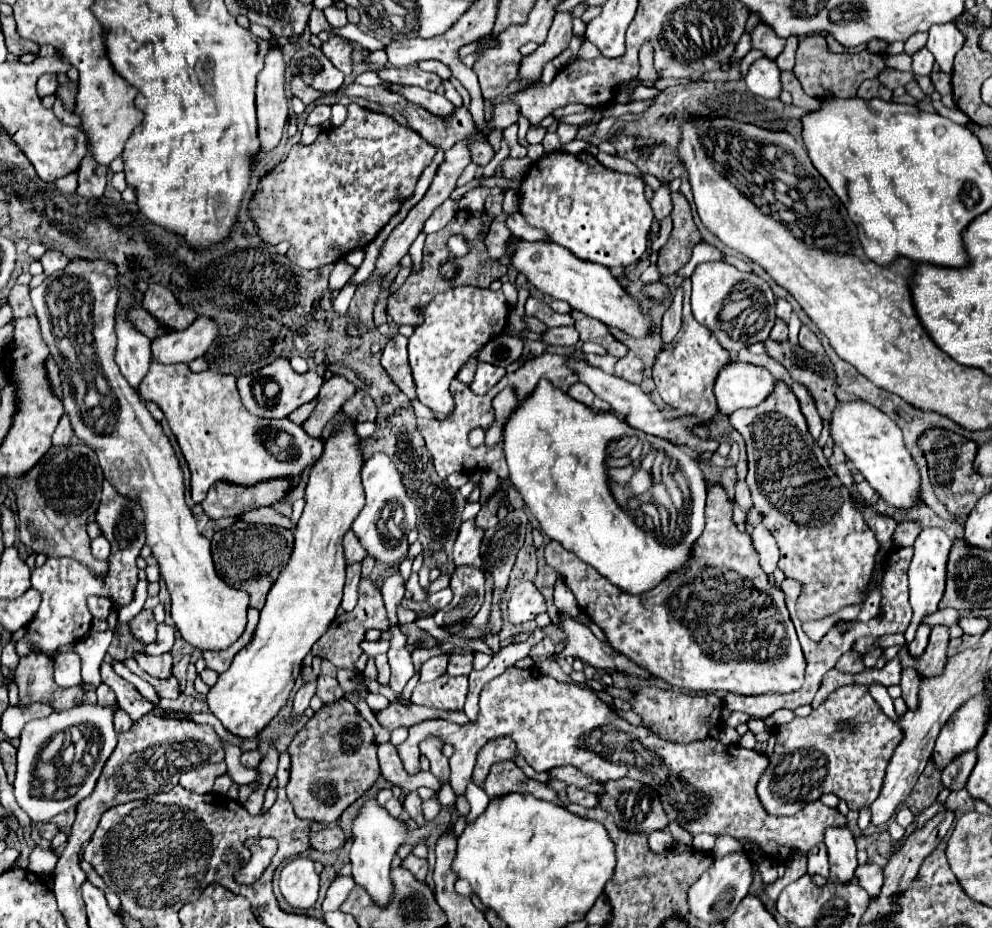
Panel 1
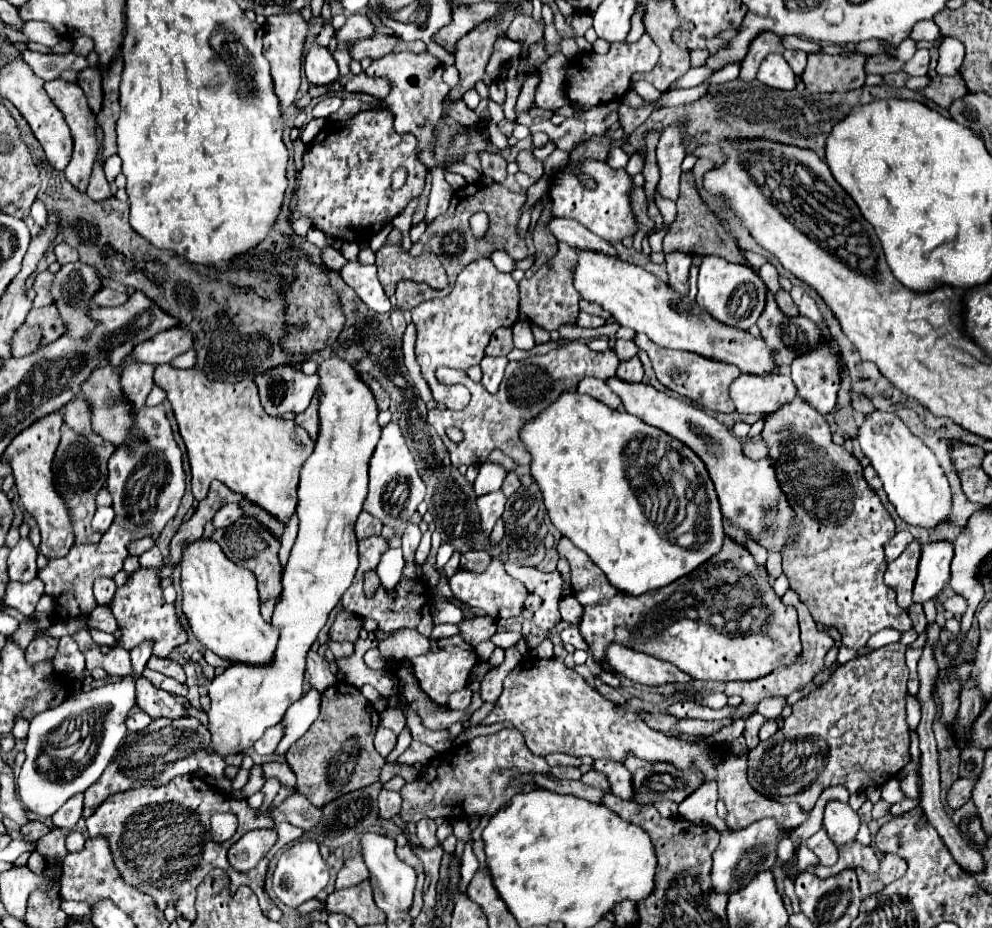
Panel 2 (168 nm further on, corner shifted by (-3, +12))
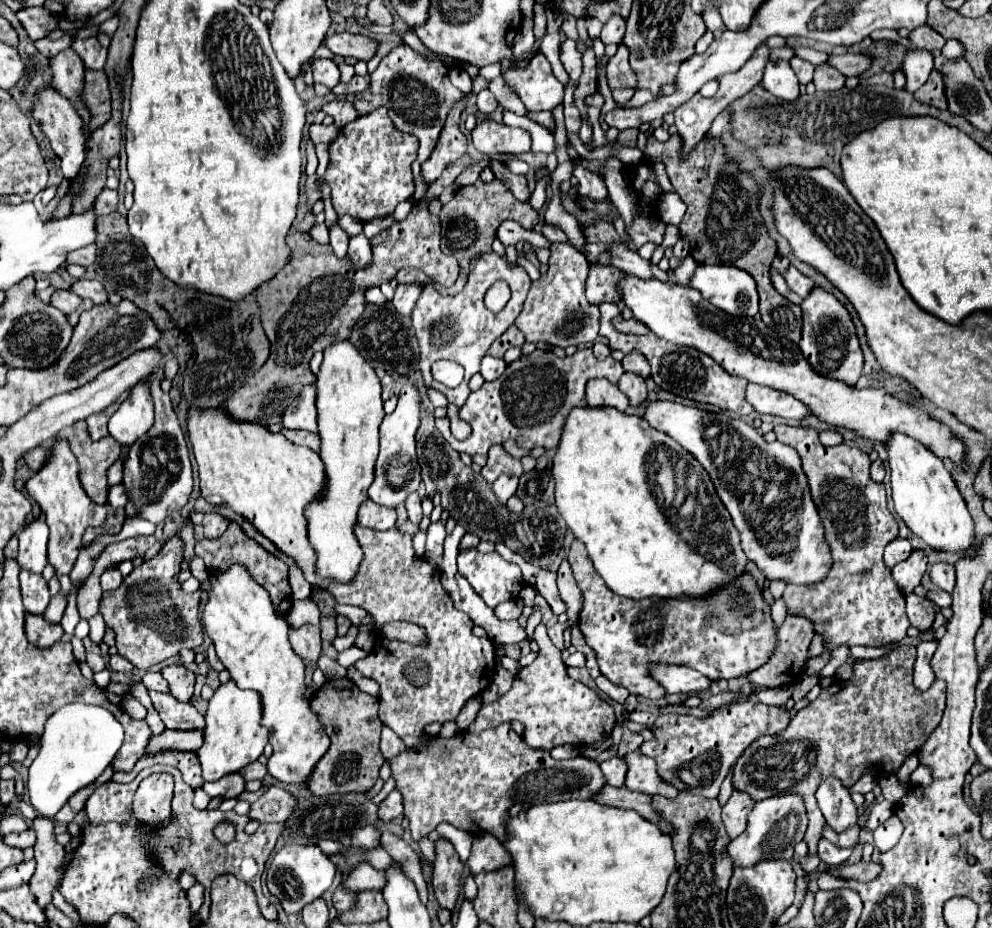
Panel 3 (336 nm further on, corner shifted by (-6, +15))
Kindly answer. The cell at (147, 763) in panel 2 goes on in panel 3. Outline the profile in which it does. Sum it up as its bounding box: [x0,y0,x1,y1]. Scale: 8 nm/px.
[147,729,203,755]

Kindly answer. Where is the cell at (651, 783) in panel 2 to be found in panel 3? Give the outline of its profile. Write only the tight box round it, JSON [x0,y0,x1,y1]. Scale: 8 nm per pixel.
[641,701,791,797]

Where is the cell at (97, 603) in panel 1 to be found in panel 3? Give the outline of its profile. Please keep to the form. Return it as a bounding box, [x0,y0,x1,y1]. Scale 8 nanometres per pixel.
[101,569,123,591]

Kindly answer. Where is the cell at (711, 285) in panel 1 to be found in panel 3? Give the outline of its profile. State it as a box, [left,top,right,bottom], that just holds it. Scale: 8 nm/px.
[689,265,759,317]

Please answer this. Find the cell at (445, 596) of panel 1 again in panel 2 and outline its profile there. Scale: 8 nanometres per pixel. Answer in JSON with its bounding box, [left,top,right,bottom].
[450,560,528,618]

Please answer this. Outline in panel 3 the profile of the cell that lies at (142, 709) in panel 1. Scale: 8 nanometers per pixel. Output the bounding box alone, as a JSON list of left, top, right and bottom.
[149,691,205,731]

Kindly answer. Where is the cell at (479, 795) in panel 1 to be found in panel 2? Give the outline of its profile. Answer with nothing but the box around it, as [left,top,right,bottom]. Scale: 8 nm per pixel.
[460,842,478,888]

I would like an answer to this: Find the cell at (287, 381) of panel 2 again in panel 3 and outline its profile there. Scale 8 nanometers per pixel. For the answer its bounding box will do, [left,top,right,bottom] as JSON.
[283,385,319,433]

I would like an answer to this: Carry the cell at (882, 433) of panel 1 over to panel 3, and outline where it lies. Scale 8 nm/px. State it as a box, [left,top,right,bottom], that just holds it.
[885,433,975,553]

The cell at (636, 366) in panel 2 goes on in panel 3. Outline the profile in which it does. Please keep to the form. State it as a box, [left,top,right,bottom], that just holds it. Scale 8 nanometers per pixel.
[617,373,647,407]

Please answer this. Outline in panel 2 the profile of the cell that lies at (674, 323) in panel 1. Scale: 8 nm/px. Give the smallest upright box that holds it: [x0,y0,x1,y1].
[666,252,690,294]

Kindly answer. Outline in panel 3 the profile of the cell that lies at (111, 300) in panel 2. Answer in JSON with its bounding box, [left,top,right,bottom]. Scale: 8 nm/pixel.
[71,279,107,305]

